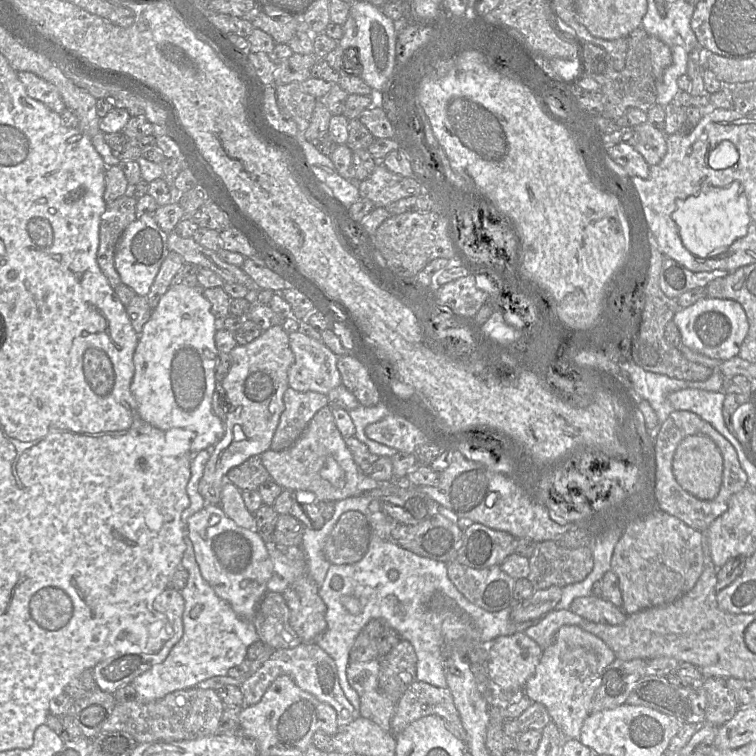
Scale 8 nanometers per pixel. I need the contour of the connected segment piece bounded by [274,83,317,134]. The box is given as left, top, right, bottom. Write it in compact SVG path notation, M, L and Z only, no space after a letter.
M300 83L274 86L280 111L289 116L296 123L299 134L303 134L309 126L317 99L301 91Z

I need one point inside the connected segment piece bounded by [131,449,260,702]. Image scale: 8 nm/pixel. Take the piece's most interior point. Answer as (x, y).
(215, 639)

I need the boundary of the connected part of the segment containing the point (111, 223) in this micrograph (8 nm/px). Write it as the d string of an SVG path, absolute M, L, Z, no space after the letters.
M125 195L107 203L101 216L97 262L111 287L117 288L122 282L115 268L115 251L126 227L136 220L134 197Z

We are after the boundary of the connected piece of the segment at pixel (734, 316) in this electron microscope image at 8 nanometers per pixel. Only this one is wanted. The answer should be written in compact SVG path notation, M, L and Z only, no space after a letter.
M705 297L687 308L679 309L672 321L679 329L684 346L720 361L738 356L742 343L748 337L747 315L741 304L734 300Z

